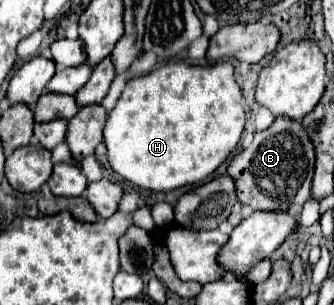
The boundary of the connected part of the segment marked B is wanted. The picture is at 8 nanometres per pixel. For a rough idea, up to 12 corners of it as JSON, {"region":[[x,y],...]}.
{"region":[[277,117],[233,155],[243,205],[299,215],[315,147]]}

